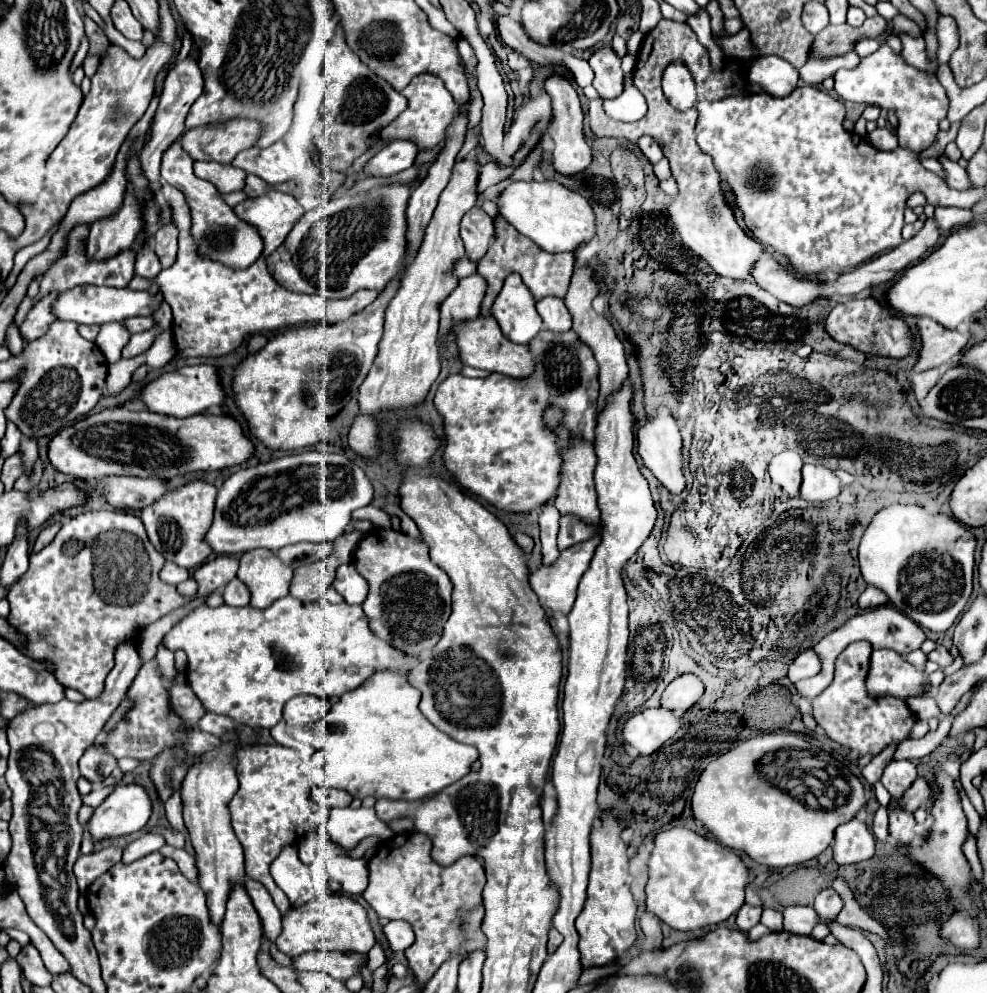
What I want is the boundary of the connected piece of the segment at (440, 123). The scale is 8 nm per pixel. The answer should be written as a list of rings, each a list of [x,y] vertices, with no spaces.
[[[419,74],[417,78],[413,78],[413,82],[409,82],[409,86],[401,94],[409,102],[407,110],[403,110],[395,118],[395,122],[391,122],[389,126],[385,126],[379,132],[379,142],[389,144],[393,140],[409,140],[409,142],[417,144],[419,150],[435,148],[445,138],[445,128],[457,114],[457,108],[459,108],[457,102],[449,94],[449,90],[445,90],[445,84],[441,82],[441,78],[437,78],[433,74]]]

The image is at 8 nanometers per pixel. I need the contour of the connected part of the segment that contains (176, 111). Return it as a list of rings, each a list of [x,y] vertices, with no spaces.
[[[185,58],[167,72],[167,78],[163,84],[163,94],[161,94],[161,100],[159,100],[159,106],[157,106],[157,112],[155,112],[155,118],[151,124],[151,138],[139,154],[141,174],[145,174],[145,178],[149,178],[149,190],[153,190],[153,196],[161,190],[161,184],[159,184],[161,158],[163,158],[165,150],[173,142],[177,142],[177,138],[185,132],[185,116],[187,116],[191,104],[201,96],[201,92],[203,92],[203,76],[201,76],[201,70],[195,60]]]

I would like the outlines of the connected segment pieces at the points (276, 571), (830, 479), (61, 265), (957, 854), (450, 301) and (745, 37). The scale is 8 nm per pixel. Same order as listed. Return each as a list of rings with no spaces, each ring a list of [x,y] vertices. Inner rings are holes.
[[[251,550],[241,556],[237,578],[251,590],[253,608],[267,608],[277,598],[289,594],[293,568],[285,566],[269,550]]]
[[[805,464],[801,474],[803,474],[803,480],[801,480],[801,488],[799,488],[799,498],[807,500],[807,502],[831,500],[841,490],[841,484],[835,478],[833,470],[825,468],[825,466]]]
[[[73,230],[73,246],[69,248],[69,254],[63,254],[59,258],[57,264],[49,266],[49,270],[43,274],[41,278],[41,284],[39,284],[39,294],[35,298],[29,298],[25,296],[21,300],[21,306],[17,308],[17,314],[15,314],[15,322],[17,326],[23,322],[23,318],[27,316],[27,312],[31,310],[31,306],[41,300],[45,294],[51,294],[51,292],[61,292],[61,290],[67,290],[67,288],[73,288],[77,284],[95,284],[95,286],[113,286],[113,288],[125,288],[129,284],[129,280],[133,278],[133,264],[135,264],[135,250],[129,248],[129,250],[121,250],[121,254],[117,254],[117,258],[109,258],[109,262],[93,262],[87,254],[85,254],[85,246],[81,246],[81,238],[87,240],[89,236],[89,230]]]
[[[941,768],[937,770],[937,784],[941,788],[941,792],[935,796],[935,802],[933,802],[933,818],[935,818],[935,824],[931,826],[931,836],[929,840],[925,842],[919,842],[919,844],[911,844],[909,846],[909,856],[925,866],[925,870],[929,870],[931,874],[935,874],[937,878],[941,878],[941,882],[949,888],[951,896],[961,900],[967,890],[969,890],[969,880],[971,880],[971,868],[961,852],[961,844],[965,842],[965,834],[967,834],[967,818],[961,810],[961,800],[957,796],[957,790],[953,786],[953,778],[949,778]]]
[[[479,274],[461,278],[457,288],[441,304],[441,326],[439,336],[447,336],[455,322],[475,318],[481,314],[481,302],[487,294],[487,282]]]
[[[743,26],[737,34],[723,34],[719,38],[719,46],[725,52],[727,58],[741,58],[741,60],[749,60],[753,56],[757,56],[757,50],[753,48],[751,40],[749,40],[749,32]]]

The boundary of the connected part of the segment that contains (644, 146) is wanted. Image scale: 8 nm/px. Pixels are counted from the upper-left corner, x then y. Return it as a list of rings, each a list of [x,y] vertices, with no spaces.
[[[641,136],[641,138],[637,140],[637,146],[639,146],[641,152],[649,158],[651,164],[655,164],[657,160],[661,160],[661,156],[663,156],[661,148],[657,146],[657,142],[653,142],[653,138],[649,138],[649,136]]]

